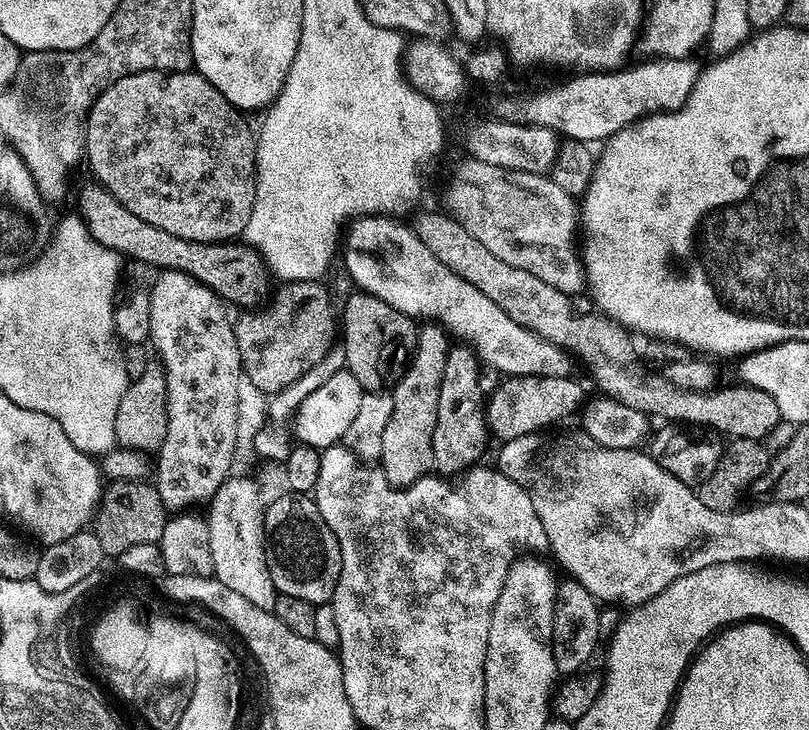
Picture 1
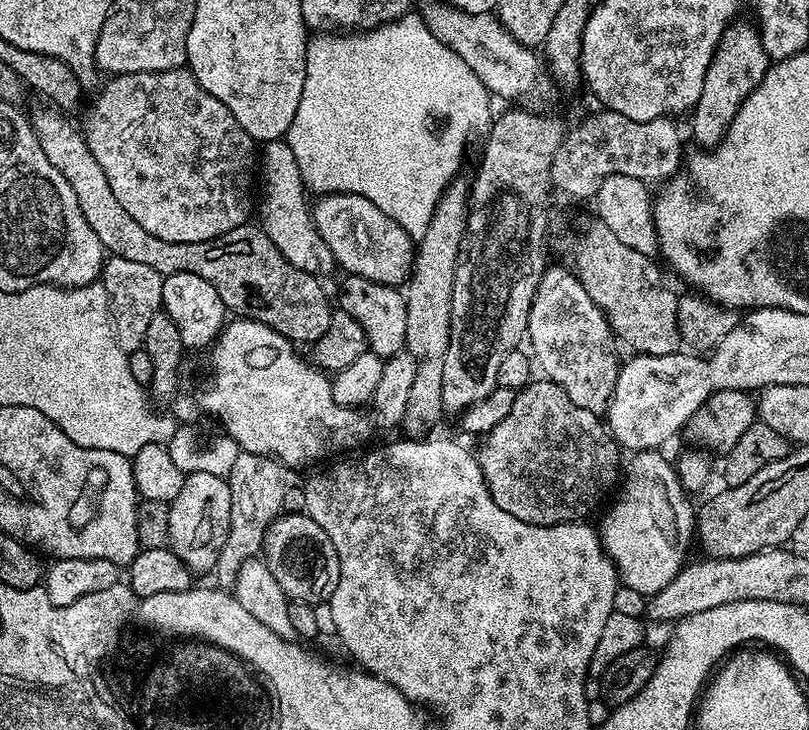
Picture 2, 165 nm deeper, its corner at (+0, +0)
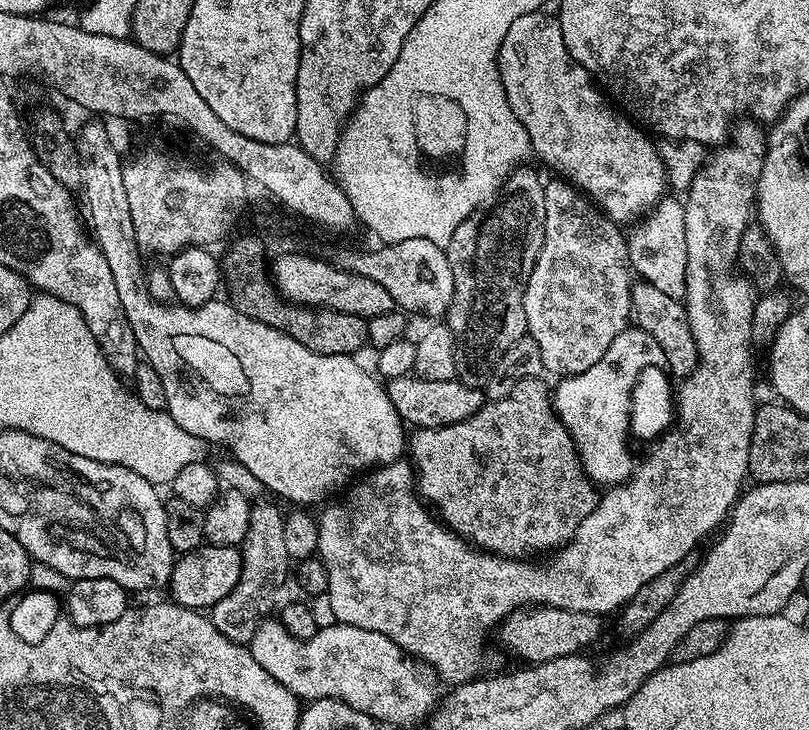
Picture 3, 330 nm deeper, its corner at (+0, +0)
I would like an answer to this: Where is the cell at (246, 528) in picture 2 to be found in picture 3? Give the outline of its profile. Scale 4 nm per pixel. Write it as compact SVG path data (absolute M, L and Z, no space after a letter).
M257 501L251 507L248 530L240 545L240 557L243 562L238 584L230 594L210 609L212 624L236 644L245 645L251 641L256 632L257 620L269 613L267 610L270 602L287 574L288 577L290 574L291 558L285 547L283 511L280 512L274 505L264 501Z

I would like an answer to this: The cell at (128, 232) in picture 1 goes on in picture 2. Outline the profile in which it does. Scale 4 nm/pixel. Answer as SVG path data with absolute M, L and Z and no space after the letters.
M47 107L30 116L32 130L50 166L54 166L54 170L66 178L70 190L74 190L74 198L78 198L78 206L82 206L82 218L86 218L90 230L98 234L98 242L102 242L105 253L150 266L162 277L183 272L198 274L198 278L210 282L210 286L218 290L218 298L222 298L229 313L262 322L297 345L311 346L330 330L334 304L328 301L320 285L323 283L306 270L298 270L298 266L286 262L263 228L235 228L230 234L206 242L162 242L162 238L146 234L146 230L126 214L118 198L114 198L114 190L110 190L110 182L106 182L106 174L102 174L102 166L98 166L94 154L90 154L83 131L78 130L77 125L75 128L63 111Z

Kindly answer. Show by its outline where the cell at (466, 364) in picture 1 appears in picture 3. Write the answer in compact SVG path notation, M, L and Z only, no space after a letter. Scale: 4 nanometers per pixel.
M528 167L513 168L512 173L504 181L503 189L497 195L495 201L489 203L483 210L473 212L470 218L466 218L466 222L462 222L462 226L458 226L458 230L454 230L454 238L450 238L446 249L448 261L450 262L450 270L454 270L454 298L450 302L446 313L446 323L450 331L454 334L454 342L456 343L456 379L468 387L483 389L484 385L488 383L488 375L494 370L498 358L502 358L502 354L506 354L506 350L510 350L510 346L514 346L514 342L518 342L518 338L522 338L528 330L526 310L524 309L524 291L528 285L530 274L534 270L534 262L542 250L544 219L546 218L545 181L543 179L540 181L539 174L534 169Z

